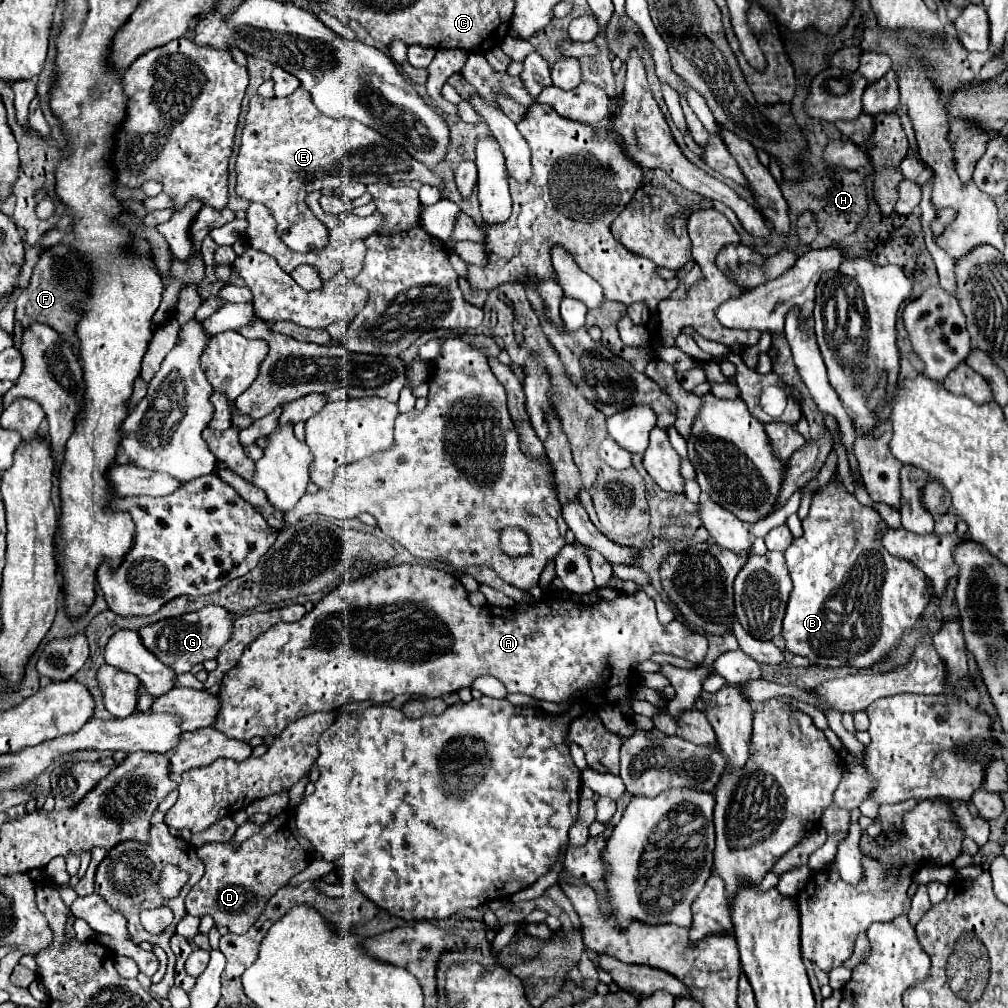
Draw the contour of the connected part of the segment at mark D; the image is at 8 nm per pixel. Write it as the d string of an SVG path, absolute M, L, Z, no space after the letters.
M289 807L273 821L265 823L261 833L245 839L237 849L229 843L205 843L197 847L199 857L207 865L203 879L187 893L187 915L213 917L215 925L227 927L231 933L243 935L265 909L267 901L297 873L313 861L313 845L297 833L295 809Z

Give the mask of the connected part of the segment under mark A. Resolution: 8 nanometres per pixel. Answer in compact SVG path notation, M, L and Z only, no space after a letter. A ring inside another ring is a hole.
M405 563L405 565L393 565L387 569L381 569L379 573L371 573L365 579L359 581L349 581L343 583L341 587L337 587L335 591L331 591L329 595L325 595L311 613L305 613L301 621L293 621L293 623L279 623L275 627L271 627L269 631L261 633L245 651L243 651L243 659L237 663L237 667L233 667L221 681L221 689L219 689L219 711L215 717L213 727L221 733L225 733L231 739L239 739L239 741L251 741L253 737L267 737L267 735L279 735L287 725L295 723L297 719L317 713L317 711L335 711L339 707L343 707L345 703L351 701L371 701L375 705L379 703L387 703L397 695L415 695L415 697L443 697L449 693L455 693L463 687L471 687L473 679L481 677L481 675L493 675L497 677L509 693L525 693L529 697L535 697L539 701L551 701L551 703L561 703L565 699L569 699L571 695L581 695L584 700L588 700L589 705L593 707L603 707L603 705L613 705L617 703L635 683L635 673L631 671L631 665L635 661L645 661L649 659L653 653L667 653L667 655L675 655L687 661L703 661L705 653L707 653L707 639L695 631L691 631L689 627L685 627L679 621L671 621L667 625L661 625L655 613L655 601L645 595L643 591L635 591L633 595L627 593L619 593L615 589L609 587L599 587L597 591L591 591L589 595L575 595L571 597L569 591L563 591L563 595L555 595L553 601L543 601L535 607L531 607L529 611L521 613L515 609L505 609L505 607L495 607L495 605L483 605L483 607L473 607L469 603L469 593L467 589L461 585L461 581L445 571L445 569L437 569L437 567L429 567L429 565L419 565L419 563Z

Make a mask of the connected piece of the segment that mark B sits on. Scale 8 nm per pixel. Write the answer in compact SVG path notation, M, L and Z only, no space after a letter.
M835 477L813 495L809 515L803 519L803 535L793 539L791 547L785 551L785 561L793 581L793 591L783 619L787 651L803 655L815 665L851 665L857 669L871 669L881 665L889 653L899 647L901 637L917 627L931 599L927 591L927 577L913 567L911 561L891 555L881 545L887 529L889 527L881 519L879 511L861 505L855 495L845 489L843 481Z

